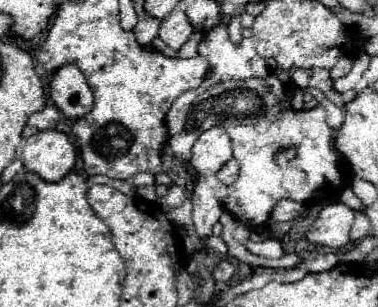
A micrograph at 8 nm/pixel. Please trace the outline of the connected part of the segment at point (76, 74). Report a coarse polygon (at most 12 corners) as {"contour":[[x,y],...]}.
{"contour":[[73,63],[51,73],[51,101],[67,117],[93,107],[85,73]]}

